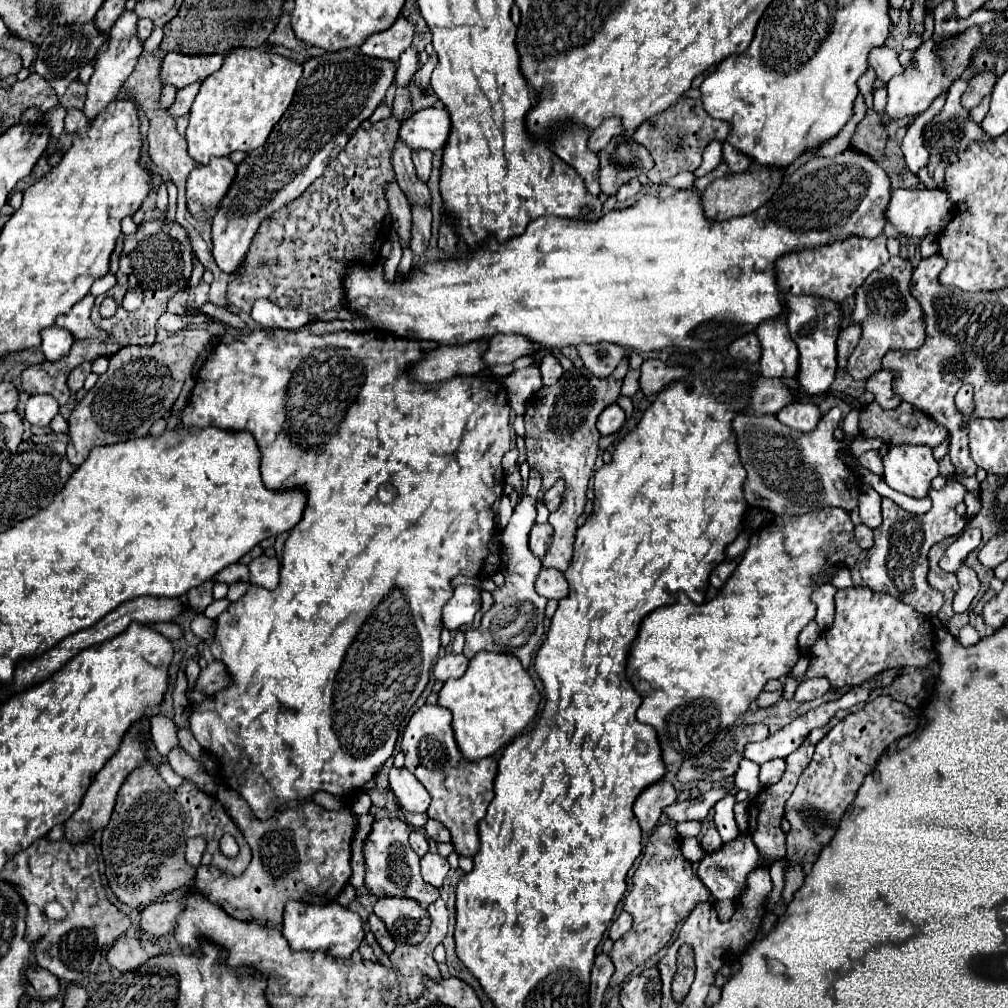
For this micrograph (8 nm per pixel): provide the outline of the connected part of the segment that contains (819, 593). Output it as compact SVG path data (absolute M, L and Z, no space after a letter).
M826 582L822 586L818 586L814 592L812 592L812 602L816 604L816 622L822 630L830 628L832 626L832 620L834 620L834 594L836 594L836 588Z

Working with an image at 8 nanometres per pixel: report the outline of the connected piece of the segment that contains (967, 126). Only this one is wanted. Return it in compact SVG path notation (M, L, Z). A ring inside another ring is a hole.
M958 78L952 82L948 96L946 96L946 104L942 106L942 110L932 118L932 122L928 122L928 126L924 128L924 146L928 148L930 154L946 158L946 156L954 156L954 154L962 154L970 142L990 142L992 138L982 130L980 124L972 122L970 112L960 104L960 96L966 90L966 80Z

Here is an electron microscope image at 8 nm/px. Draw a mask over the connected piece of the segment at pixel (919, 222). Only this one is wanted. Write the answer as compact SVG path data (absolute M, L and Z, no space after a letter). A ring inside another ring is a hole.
M895 189L892 190L886 218L888 222L894 224L894 228L900 234L912 236L912 238L924 238L928 234L942 232L942 224L946 222L948 226L954 212L956 212L956 204L950 200L950 196L944 190ZM918 194L920 194L920 208L918 208Z

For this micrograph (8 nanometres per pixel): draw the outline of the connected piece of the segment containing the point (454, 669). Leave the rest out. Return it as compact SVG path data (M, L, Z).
M446 654L434 664L434 676L436 680L446 682L448 678L460 678L468 668L468 658L464 654Z

